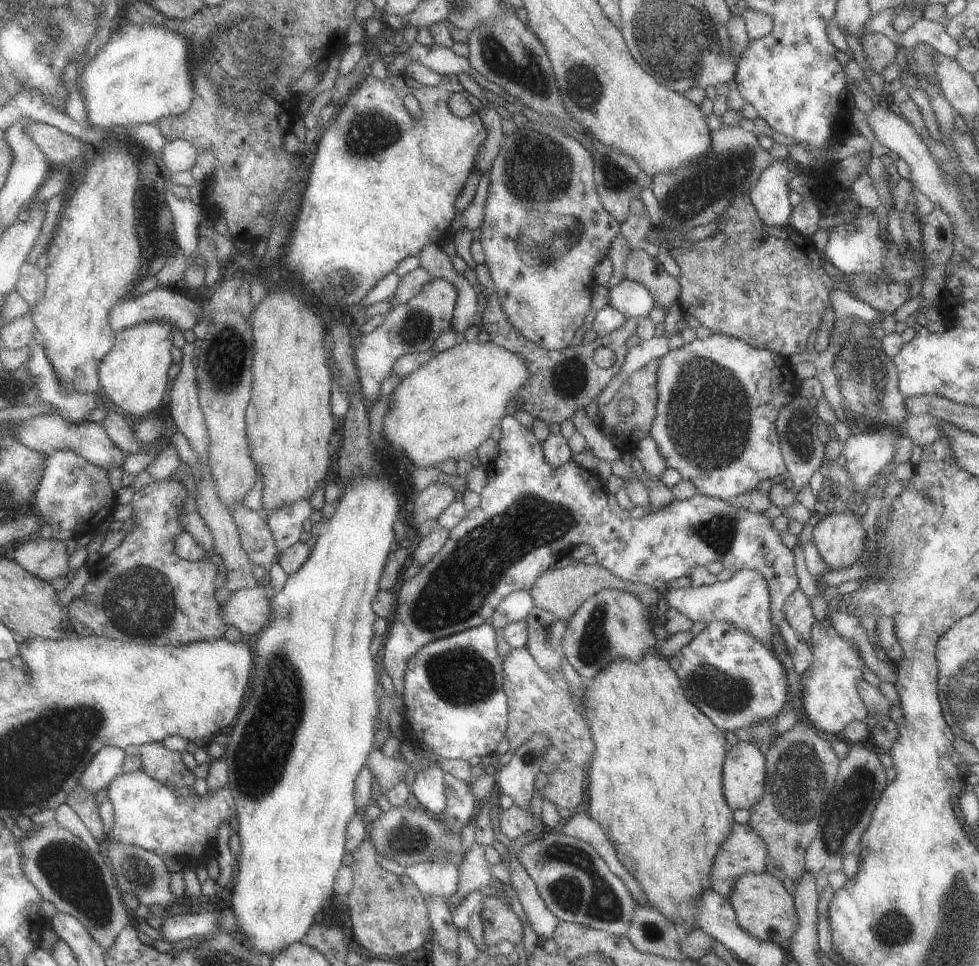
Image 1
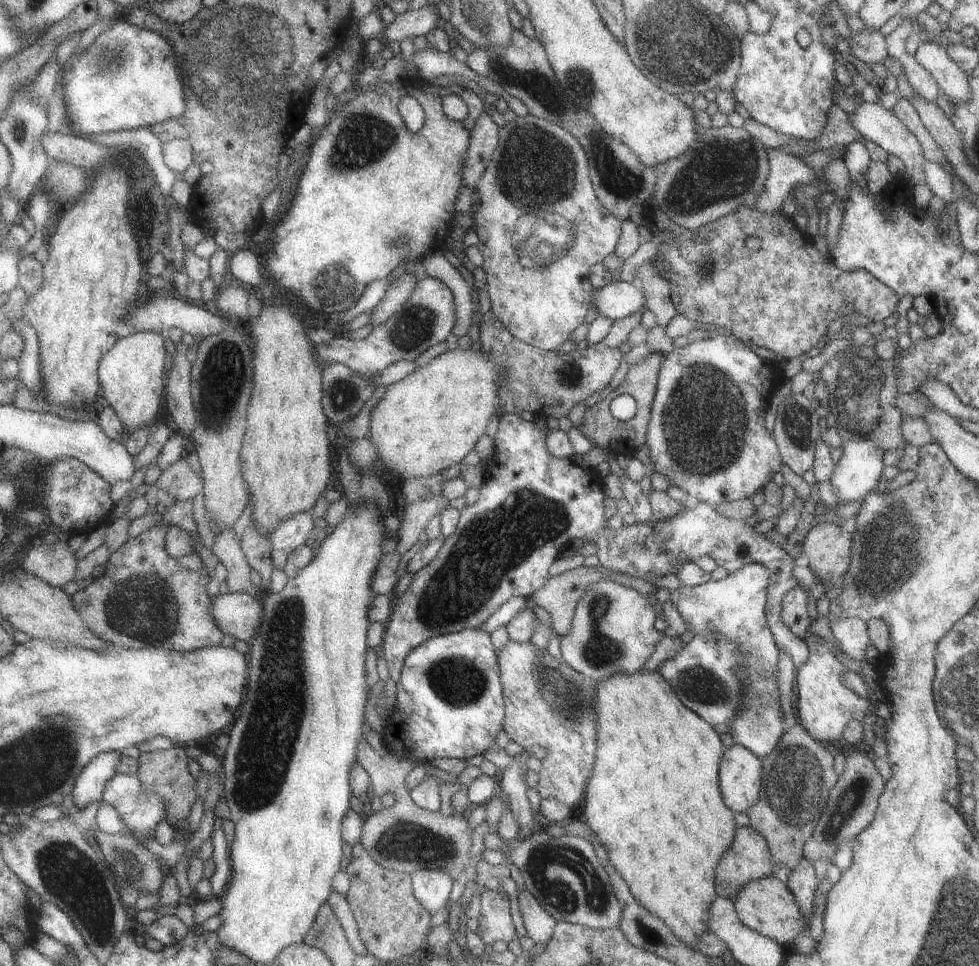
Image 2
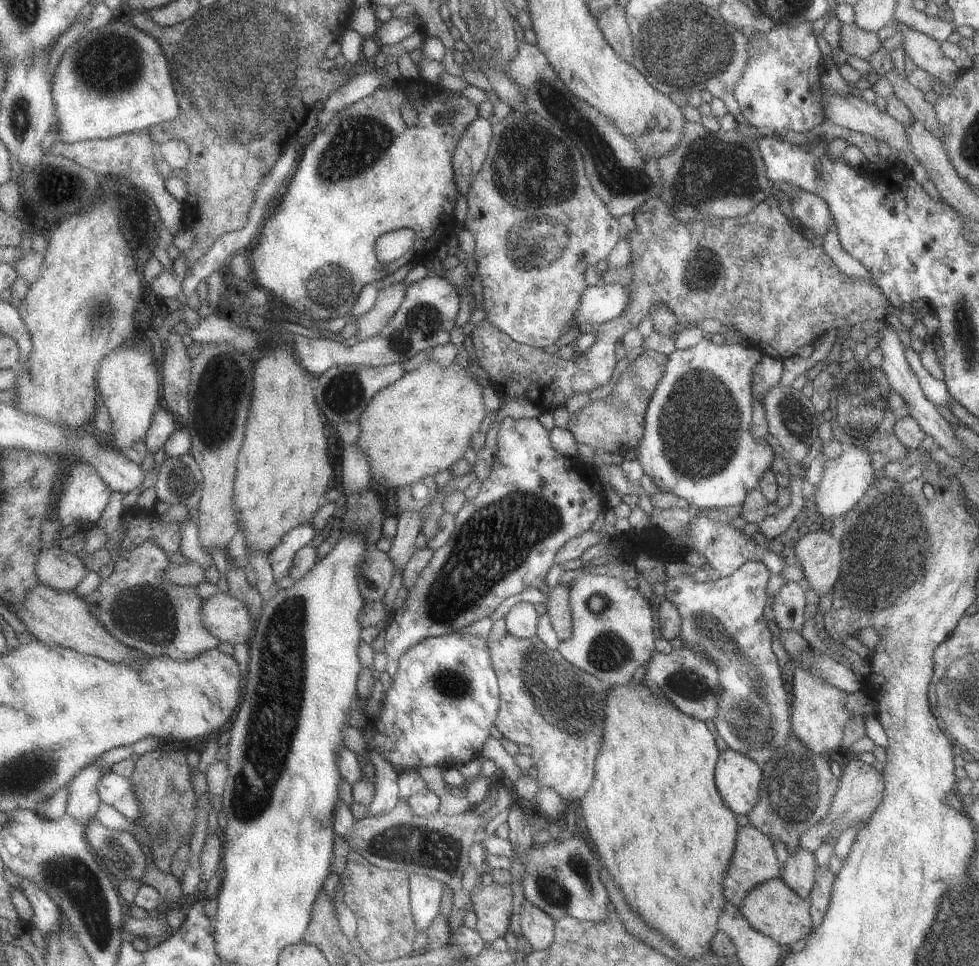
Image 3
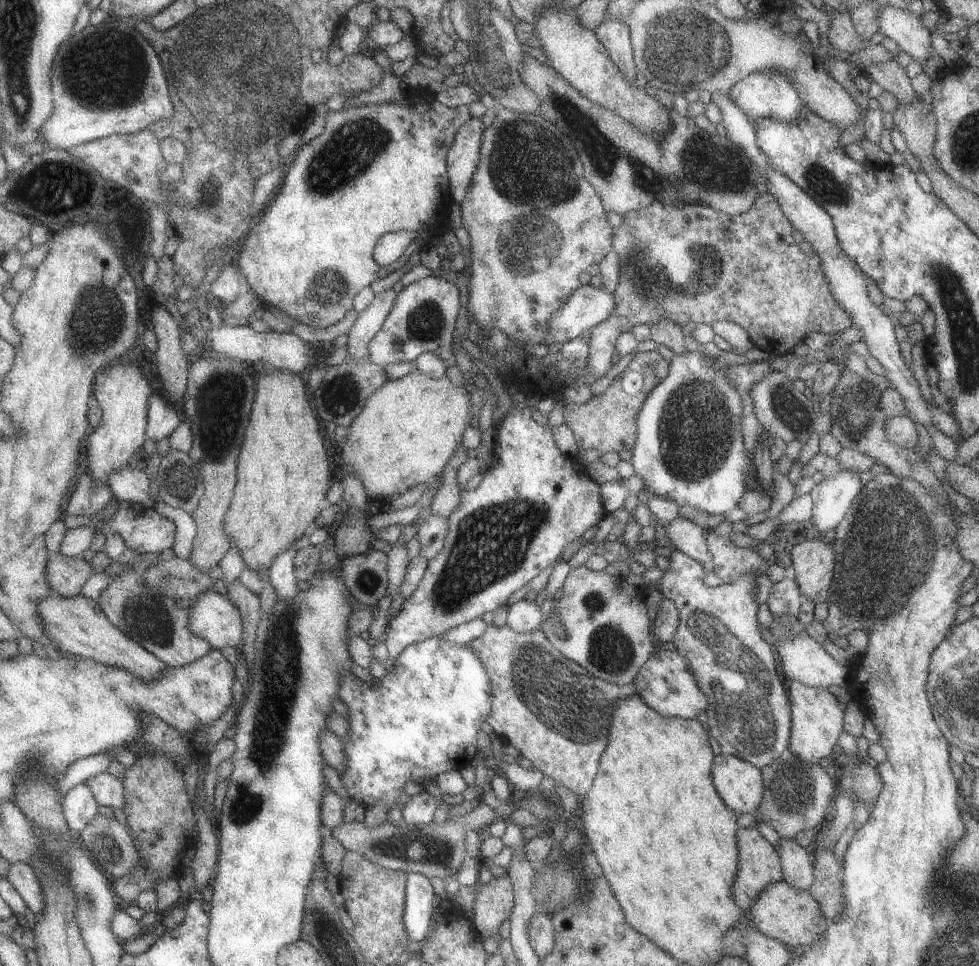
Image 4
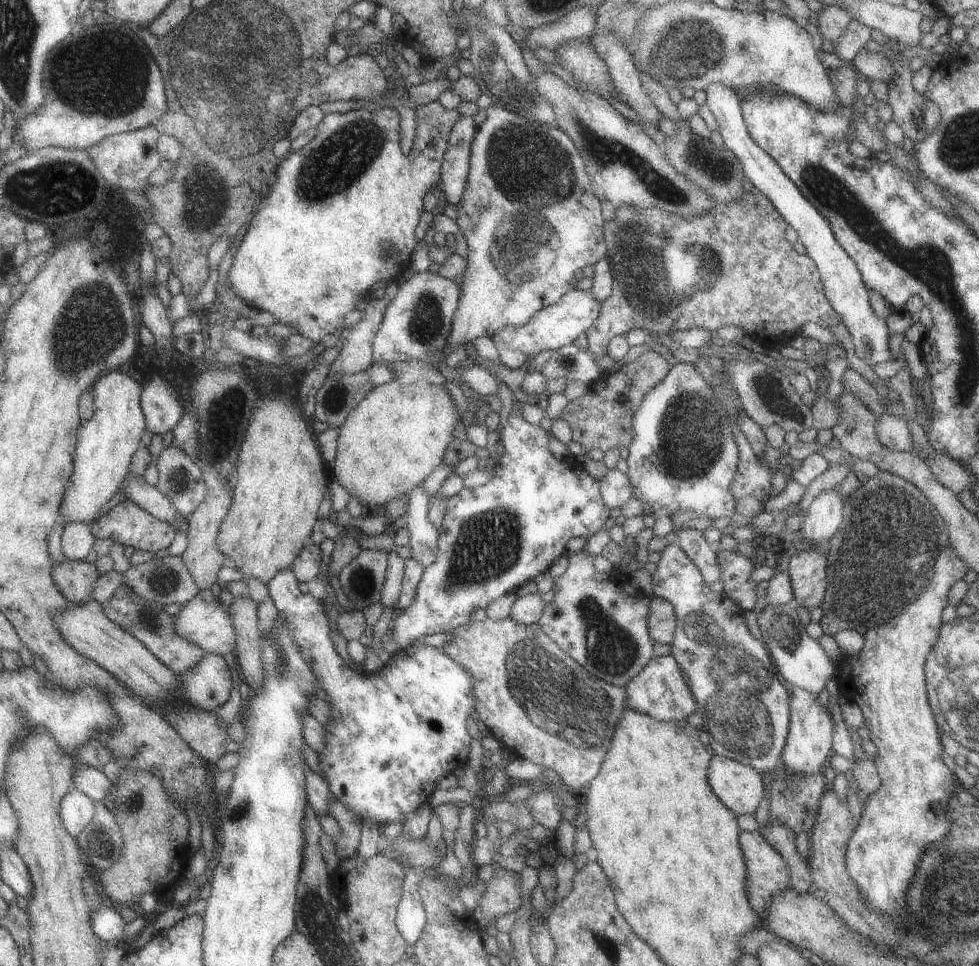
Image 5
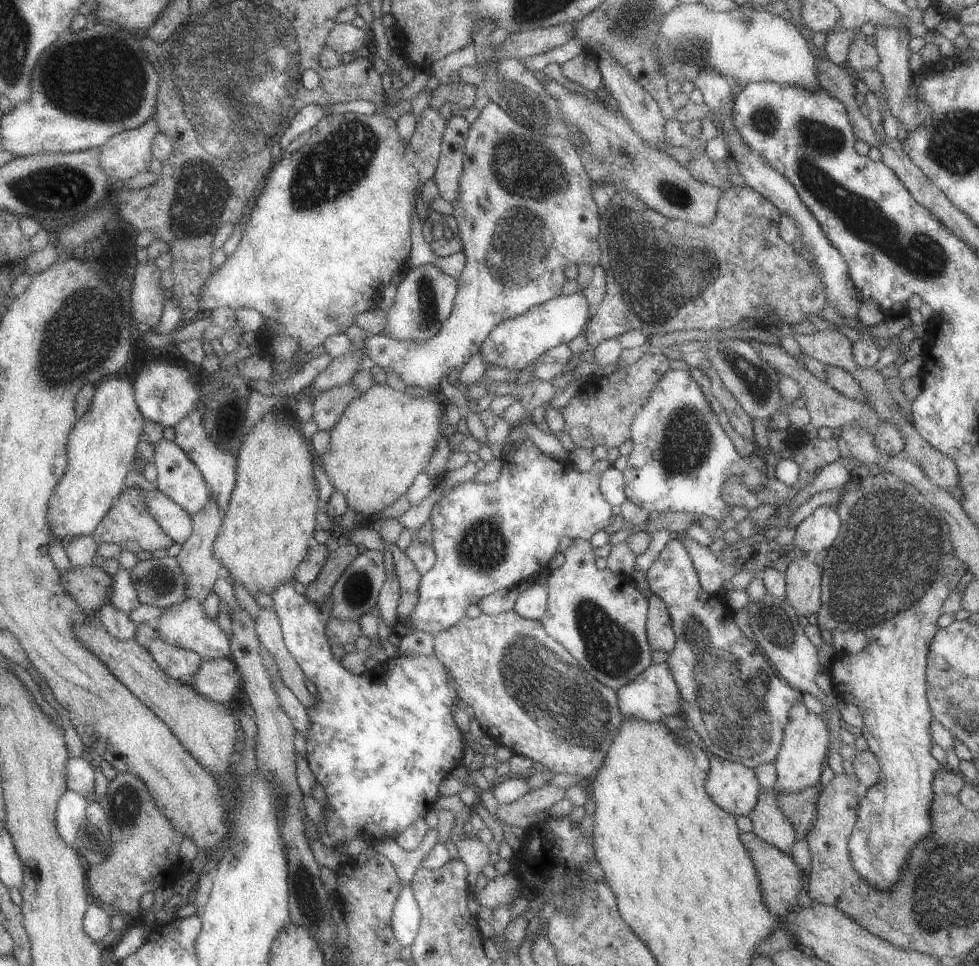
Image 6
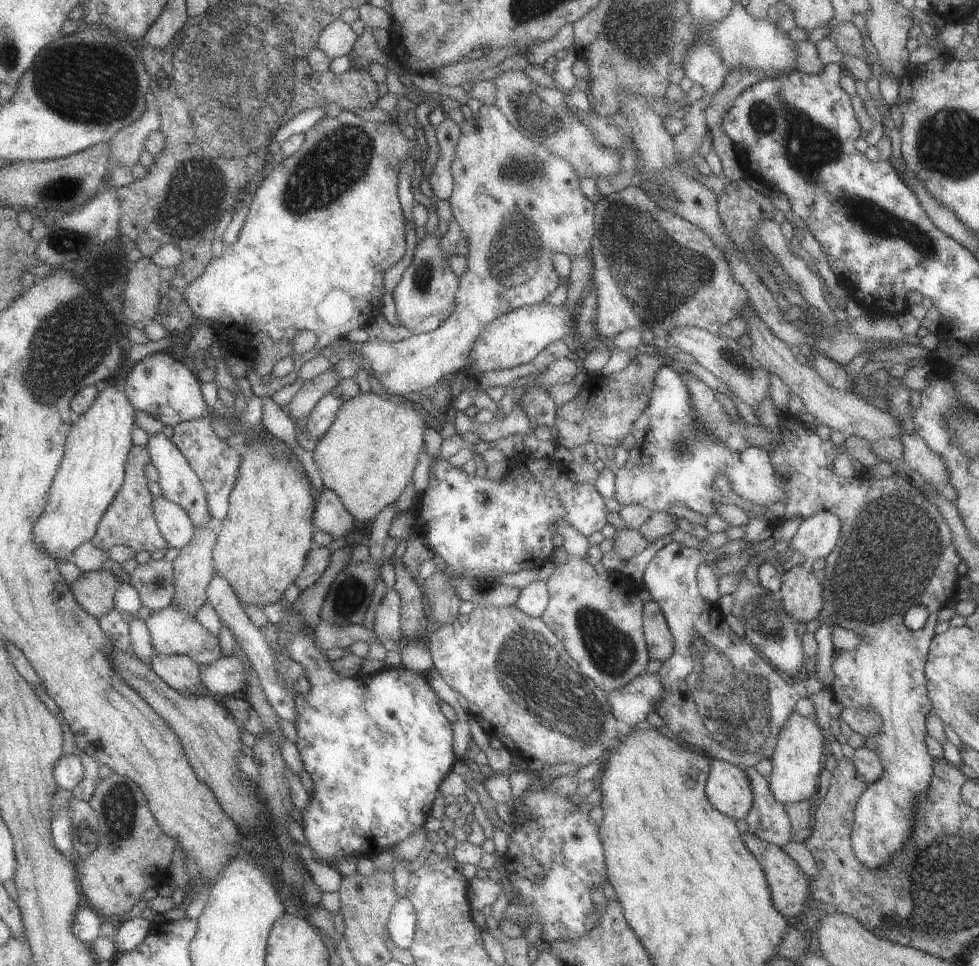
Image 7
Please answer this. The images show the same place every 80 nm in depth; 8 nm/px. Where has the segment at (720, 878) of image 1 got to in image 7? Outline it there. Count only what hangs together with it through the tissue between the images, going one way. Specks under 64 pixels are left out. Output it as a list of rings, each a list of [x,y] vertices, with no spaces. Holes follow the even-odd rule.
[[[747,831],[741,833],[747,850],[757,859],[763,869],[773,906],[787,919],[795,918],[810,901],[810,880],[797,863],[781,847],[765,842]]]

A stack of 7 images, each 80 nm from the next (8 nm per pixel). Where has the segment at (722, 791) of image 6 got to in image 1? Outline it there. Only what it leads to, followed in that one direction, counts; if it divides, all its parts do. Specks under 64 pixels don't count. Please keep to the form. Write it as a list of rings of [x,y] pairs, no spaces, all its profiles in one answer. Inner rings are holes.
[[[738,741],[727,748],[722,764],[722,791],[727,806],[748,809],[764,791],[765,759],[749,741]]]

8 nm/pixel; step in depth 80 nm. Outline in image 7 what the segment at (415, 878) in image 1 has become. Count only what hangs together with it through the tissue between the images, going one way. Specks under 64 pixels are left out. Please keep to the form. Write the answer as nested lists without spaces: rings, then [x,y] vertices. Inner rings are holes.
[[[403,896],[392,907],[386,924],[386,931],[396,949],[408,949],[411,946],[416,916],[410,900]]]

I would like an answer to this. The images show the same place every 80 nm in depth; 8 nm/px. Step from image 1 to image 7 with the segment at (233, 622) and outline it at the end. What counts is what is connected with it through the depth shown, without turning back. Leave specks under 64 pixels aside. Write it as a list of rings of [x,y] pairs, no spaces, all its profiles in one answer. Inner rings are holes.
[[[167,605],[158,611],[150,611],[149,616],[141,621],[149,633],[152,654],[188,656],[196,665],[208,665],[220,657],[218,639],[181,609]]]

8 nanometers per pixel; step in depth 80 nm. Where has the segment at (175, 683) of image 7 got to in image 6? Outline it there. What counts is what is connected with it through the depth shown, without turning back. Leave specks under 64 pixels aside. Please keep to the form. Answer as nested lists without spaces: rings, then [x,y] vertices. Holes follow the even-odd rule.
[[[153,636],[147,652],[153,657],[155,664],[169,677],[182,685],[191,686],[201,658],[193,651],[179,647],[170,647],[166,642]]]

